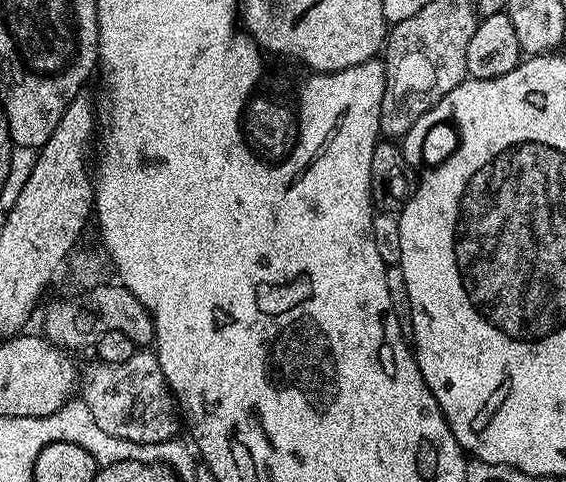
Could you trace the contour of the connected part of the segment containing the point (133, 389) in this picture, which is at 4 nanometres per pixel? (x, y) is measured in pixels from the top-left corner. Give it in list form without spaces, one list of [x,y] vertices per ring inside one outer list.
[[[137,350],[126,362],[94,363],[82,369],[81,398],[101,430],[113,438],[137,443],[165,443],[176,439],[181,416],[154,351]]]

